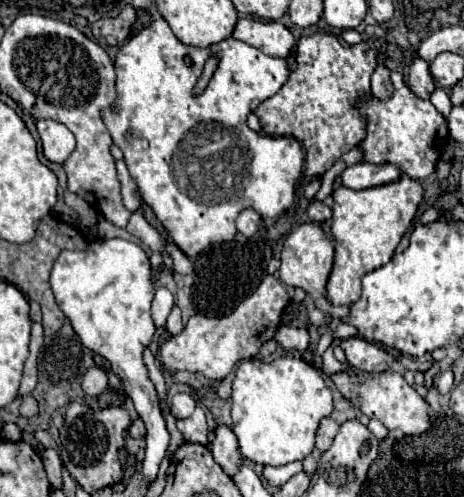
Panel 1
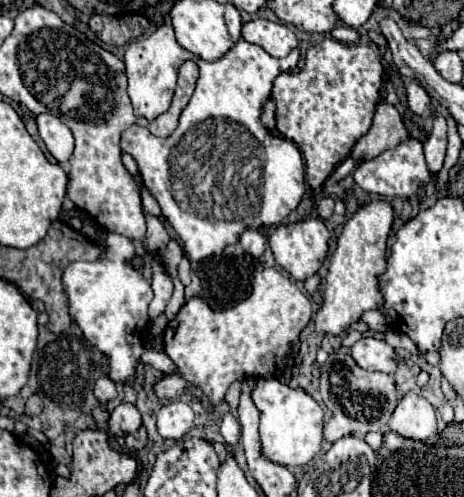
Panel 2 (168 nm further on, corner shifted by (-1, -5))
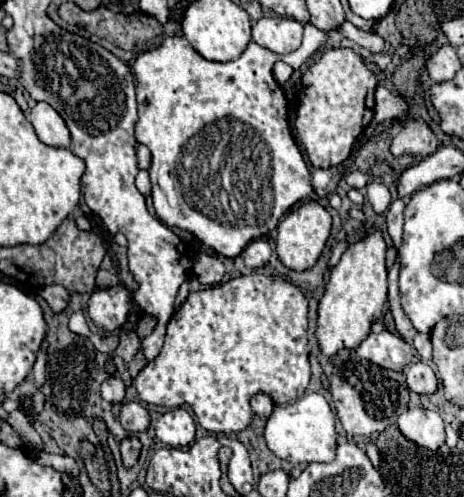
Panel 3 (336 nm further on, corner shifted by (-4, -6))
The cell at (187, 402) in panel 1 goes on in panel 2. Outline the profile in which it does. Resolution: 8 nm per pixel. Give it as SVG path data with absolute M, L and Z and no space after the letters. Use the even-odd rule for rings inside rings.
M184 401L166 403L158 411L158 433L166 439L182 439L194 425L194 411Z

